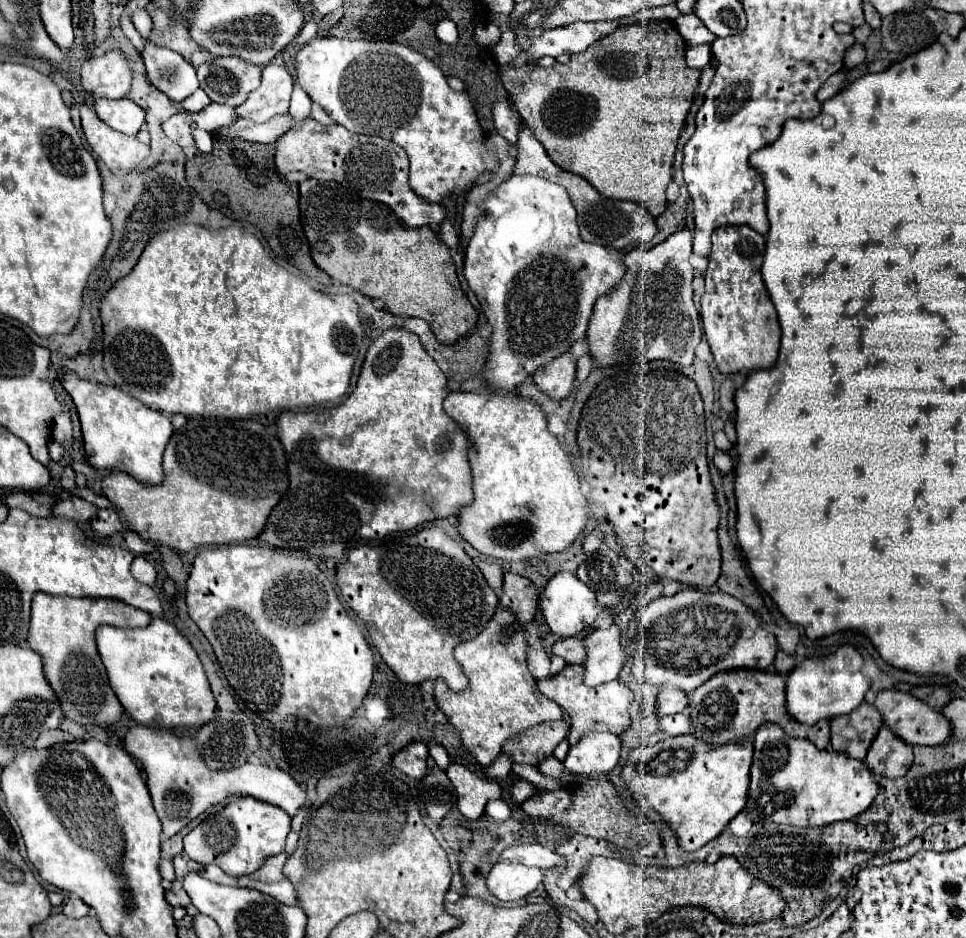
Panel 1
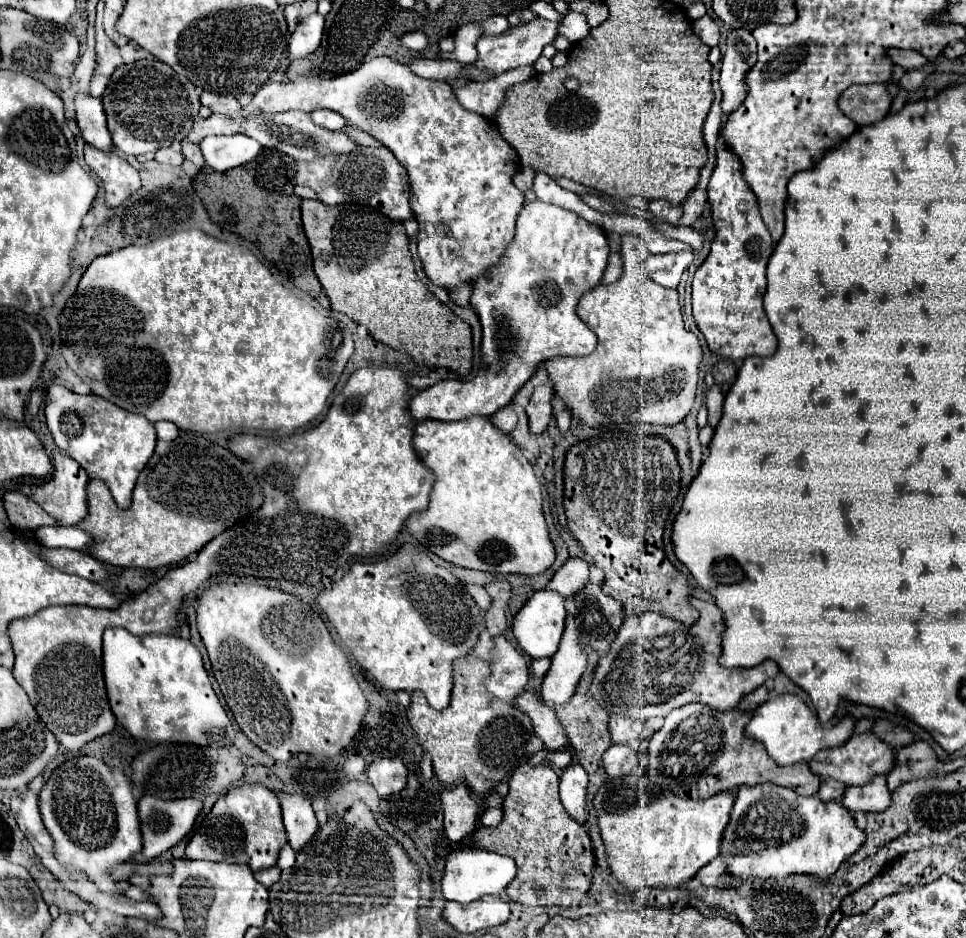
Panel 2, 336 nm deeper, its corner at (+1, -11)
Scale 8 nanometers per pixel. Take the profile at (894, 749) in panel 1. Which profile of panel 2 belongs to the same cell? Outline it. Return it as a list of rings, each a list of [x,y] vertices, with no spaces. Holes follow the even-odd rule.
[[[886,776],[876,778],[870,786],[850,786],[846,790],[842,806],[850,812],[882,812],[890,806],[890,790],[886,788]]]

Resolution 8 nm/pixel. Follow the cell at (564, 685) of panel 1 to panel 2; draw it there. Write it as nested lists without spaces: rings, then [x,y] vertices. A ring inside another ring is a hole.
[[[526,690],[516,706],[530,716],[532,726],[534,726],[534,734],[544,742],[546,750],[562,750],[568,744],[566,732],[562,728],[562,724],[558,722],[558,716],[554,712],[554,708],[546,706],[536,694],[532,694],[530,690]]]

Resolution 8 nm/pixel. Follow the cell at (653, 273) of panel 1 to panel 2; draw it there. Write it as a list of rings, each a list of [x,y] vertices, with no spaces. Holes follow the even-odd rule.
[[[622,234],[620,252],[624,258],[624,272],[620,280],[608,286],[596,286],[586,292],[576,306],[578,318],[582,318],[582,322],[598,336],[594,352],[584,358],[550,358],[542,364],[554,382],[554,394],[566,404],[570,414],[578,418],[582,426],[614,426],[620,422],[674,426],[692,410],[698,386],[698,366],[702,362],[702,346],[700,340],[684,328],[678,292],[646,278],[646,272],[642,270],[642,258],[648,254],[644,240],[638,234]]]

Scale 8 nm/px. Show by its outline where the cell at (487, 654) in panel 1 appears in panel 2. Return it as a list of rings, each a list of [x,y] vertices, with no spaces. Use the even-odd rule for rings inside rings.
[[[464,656],[454,660],[452,702],[442,712],[428,712],[428,702],[422,692],[412,692],[412,702],[406,712],[418,744],[432,756],[436,778],[444,786],[466,784],[474,794],[494,790],[506,780],[526,758],[542,750],[542,742],[532,730],[530,718],[522,710],[494,698],[482,686],[482,678],[490,674],[486,660]]]

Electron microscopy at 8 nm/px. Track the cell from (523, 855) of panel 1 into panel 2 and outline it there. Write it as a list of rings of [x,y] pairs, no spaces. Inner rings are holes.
[[[474,848],[454,850],[446,856],[446,866],[442,876],[442,894],[446,900],[470,904],[486,894],[502,894],[506,886],[514,880],[514,876],[516,876],[516,864],[508,856],[500,856],[488,850],[474,850]]]

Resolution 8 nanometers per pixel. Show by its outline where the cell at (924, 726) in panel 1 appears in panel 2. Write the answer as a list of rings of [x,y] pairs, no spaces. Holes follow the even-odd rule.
[[[870,732],[852,736],[850,740],[846,740],[842,746],[834,748],[834,750],[822,750],[808,762],[808,768],[812,770],[812,774],[820,776],[820,780],[834,778],[846,786],[864,786],[864,784],[872,782],[874,776],[888,774],[888,770],[892,766],[894,766],[894,750]]]

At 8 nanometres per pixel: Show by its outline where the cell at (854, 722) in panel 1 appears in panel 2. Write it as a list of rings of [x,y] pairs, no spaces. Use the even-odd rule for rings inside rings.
[[[824,782],[818,790],[818,798],[822,802],[832,802],[832,800],[840,802],[844,796],[844,790],[846,790],[846,786],[842,786],[840,782]]]

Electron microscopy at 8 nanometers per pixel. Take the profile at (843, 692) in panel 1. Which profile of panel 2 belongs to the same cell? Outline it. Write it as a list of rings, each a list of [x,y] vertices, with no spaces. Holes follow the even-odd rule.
[[[782,694],[782,696],[774,696],[772,700],[764,702],[758,710],[754,710],[752,720],[746,726],[746,738],[764,744],[766,752],[778,766],[790,766],[796,762],[810,762],[810,758],[814,758],[816,752],[824,748],[842,746],[850,738],[852,726],[854,726],[852,718],[842,720],[838,728],[820,726],[815,712],[806,706],[802,698],[794,694]]]

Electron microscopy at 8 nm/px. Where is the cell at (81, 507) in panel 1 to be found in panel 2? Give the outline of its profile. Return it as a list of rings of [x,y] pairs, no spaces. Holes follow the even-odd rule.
[[[12,490],[2,496],[6,514],[18,530],[36,530],[40,526],[58,526],[58,522],[46,514],[34,500],[26,498],[24,494]]]

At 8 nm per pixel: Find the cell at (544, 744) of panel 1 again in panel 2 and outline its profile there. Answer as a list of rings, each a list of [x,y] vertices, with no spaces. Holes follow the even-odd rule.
[[[546,764],[518,766],[508,782],[510,792],[504,798],[502,822],[496,828],[478,828],[472,836],[474,848],[512,856],[518,874],[506,888],[506,894],[524,906],[576,908],[582,906],[592,884],[594,852],[590,836],[586,826],[564,810],[558,796],[558,782],[558,774]]]

